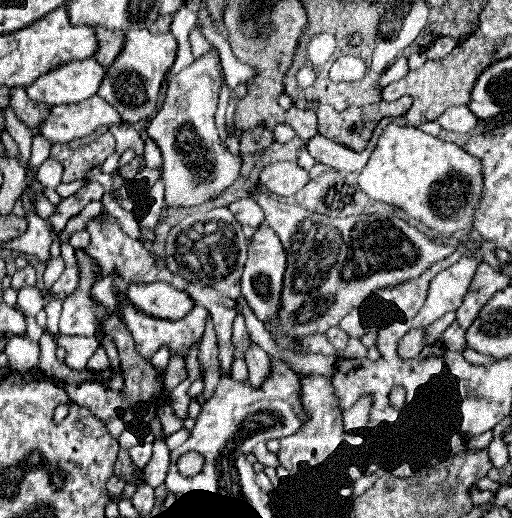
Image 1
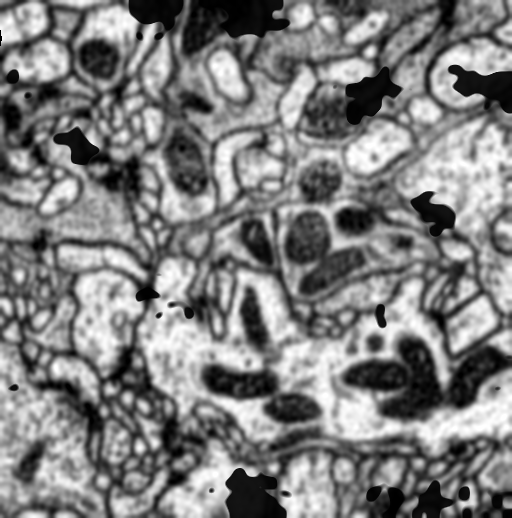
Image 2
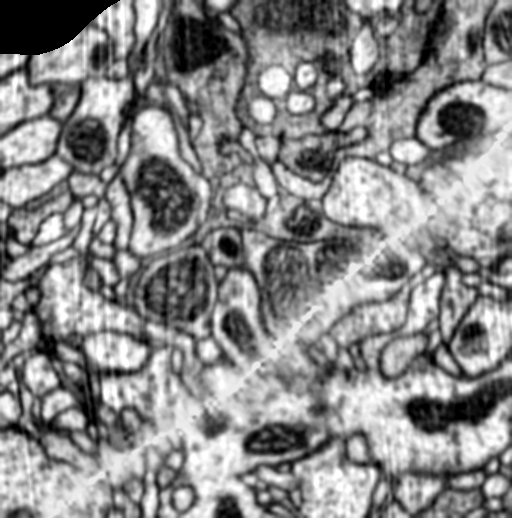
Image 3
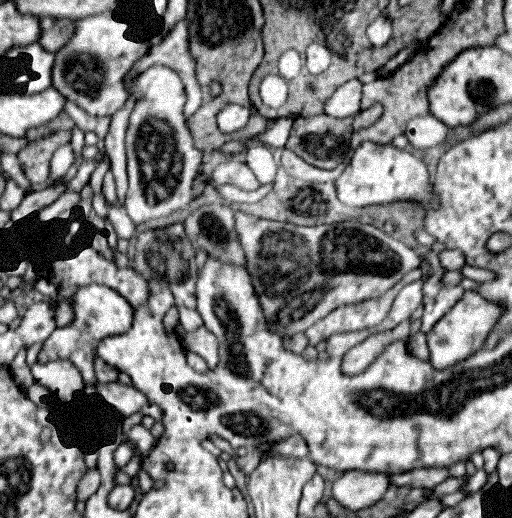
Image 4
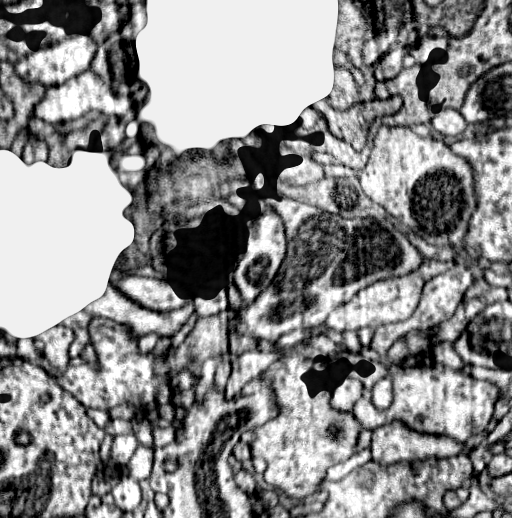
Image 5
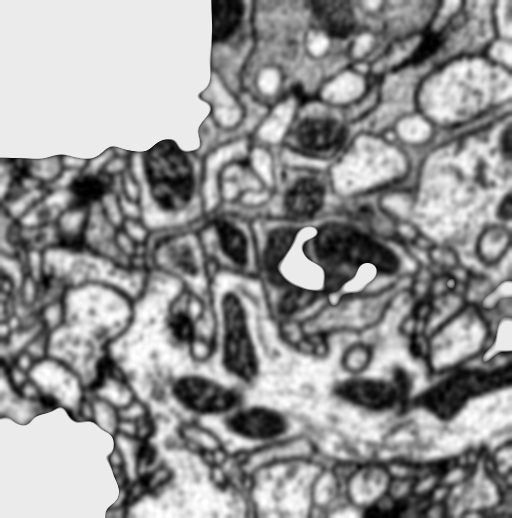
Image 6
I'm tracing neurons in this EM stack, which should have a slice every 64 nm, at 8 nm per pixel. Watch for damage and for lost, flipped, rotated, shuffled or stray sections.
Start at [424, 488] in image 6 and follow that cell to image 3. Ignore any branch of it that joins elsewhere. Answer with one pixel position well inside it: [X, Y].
[496, 486]

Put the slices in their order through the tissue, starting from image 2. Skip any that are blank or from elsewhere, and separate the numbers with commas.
2, 6, 4, 3, 1, 5

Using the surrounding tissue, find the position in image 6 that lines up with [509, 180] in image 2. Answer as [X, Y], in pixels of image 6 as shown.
[492, 200]

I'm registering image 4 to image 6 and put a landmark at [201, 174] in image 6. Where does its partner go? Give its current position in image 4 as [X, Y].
[190, 170]

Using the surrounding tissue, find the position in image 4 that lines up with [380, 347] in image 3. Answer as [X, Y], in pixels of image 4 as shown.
[355, 343]

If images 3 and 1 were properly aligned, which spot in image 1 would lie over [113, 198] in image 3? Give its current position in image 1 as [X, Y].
[149, 151]

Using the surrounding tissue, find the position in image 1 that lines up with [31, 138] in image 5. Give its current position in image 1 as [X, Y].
[46, 152]

